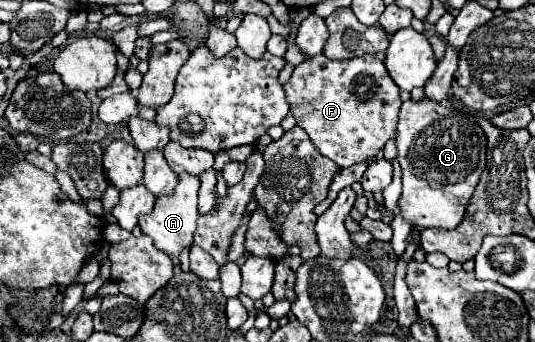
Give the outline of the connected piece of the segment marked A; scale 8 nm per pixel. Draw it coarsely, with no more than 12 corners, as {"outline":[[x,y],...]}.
{"outline":[[179,174],[139,218],[143,234],[169,256],[193,244],[199,178]]}

